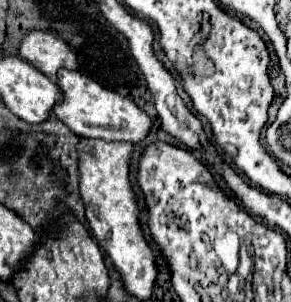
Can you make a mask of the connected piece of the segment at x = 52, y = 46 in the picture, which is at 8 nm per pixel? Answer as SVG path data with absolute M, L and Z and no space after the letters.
M33 30L23 38L19 56L49 78L55 78L61 68L67 70L79 68L75 52L63 40L39 30Z

